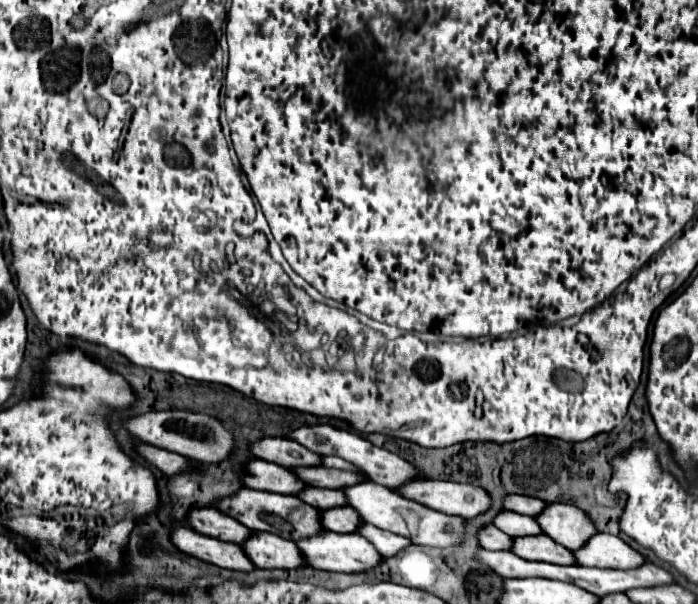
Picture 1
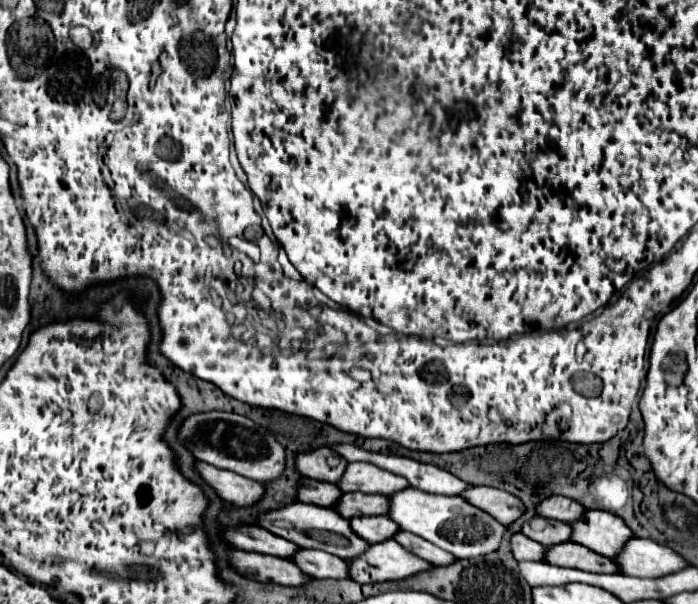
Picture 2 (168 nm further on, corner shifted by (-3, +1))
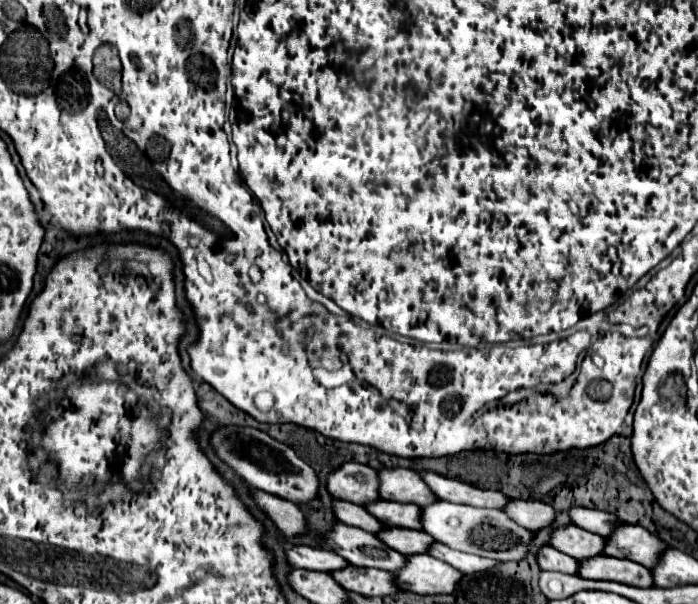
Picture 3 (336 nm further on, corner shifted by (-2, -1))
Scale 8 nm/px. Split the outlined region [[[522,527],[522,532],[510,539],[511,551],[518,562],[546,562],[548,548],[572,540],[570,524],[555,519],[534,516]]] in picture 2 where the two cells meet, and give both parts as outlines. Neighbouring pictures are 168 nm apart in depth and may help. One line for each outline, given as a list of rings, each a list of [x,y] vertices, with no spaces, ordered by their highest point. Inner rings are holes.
[[[534,516],[522,525],[525,536],[534,539],[544,547],[550,548],[572,540],[572,528],[569,523]]]
[[[523,532],[512,535],[510,548],[515,559],[521,561],[546,562],[547,547],[534,539],[525,536]]]

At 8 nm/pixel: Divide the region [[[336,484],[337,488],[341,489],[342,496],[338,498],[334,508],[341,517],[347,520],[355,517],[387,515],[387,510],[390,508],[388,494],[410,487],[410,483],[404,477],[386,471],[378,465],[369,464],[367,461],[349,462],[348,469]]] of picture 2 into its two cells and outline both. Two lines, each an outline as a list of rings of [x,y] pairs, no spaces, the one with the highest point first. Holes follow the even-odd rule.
[[[367,461],[349,462],[348,469],[336,484],[342,493],[361,492],[385,496],[410,487],[410,483],[404,477]]]
[[[346,492],[334,504],[341,517],[350,520],[355,517],[387,515],[390,508],[387,496],[361,492]]]

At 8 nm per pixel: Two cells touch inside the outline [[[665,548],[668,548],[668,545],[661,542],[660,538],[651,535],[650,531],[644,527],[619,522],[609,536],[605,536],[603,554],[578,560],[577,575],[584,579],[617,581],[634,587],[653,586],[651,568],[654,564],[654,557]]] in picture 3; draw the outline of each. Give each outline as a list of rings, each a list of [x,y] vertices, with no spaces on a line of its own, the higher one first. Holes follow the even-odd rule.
[[[619,522],[609,536],[605,536],[602,550],[603,555],[628,559],[651,570],[654,557],[665,548],[668,548],[668,545],[651,535],[644,527]]]
[[[595,555],[589,559],[578,560],[579,577],[590,580],[617,581],[634,587],[653,586],[651,570],[628,561],[607,555]]]

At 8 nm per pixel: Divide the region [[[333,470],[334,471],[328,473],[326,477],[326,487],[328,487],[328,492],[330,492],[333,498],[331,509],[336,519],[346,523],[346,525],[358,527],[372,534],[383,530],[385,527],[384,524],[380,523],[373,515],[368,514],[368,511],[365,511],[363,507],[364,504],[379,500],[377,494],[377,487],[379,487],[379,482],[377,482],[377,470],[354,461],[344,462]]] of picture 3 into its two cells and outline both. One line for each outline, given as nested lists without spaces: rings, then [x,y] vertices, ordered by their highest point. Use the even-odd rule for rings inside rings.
[[[348,461],[333,470],[326,477],[326,487],[332,498],[361,506],[379,500],[376,469]]]
[[[333,498],[331,509],[338,521],[346,523],[346,525],[352,525],[352,527],[358,527],[372,534],[376,534],[385,527],[373,515],[368,514],[368,511],[365,511],[361,505]]]

